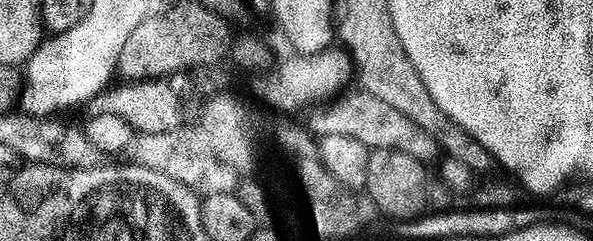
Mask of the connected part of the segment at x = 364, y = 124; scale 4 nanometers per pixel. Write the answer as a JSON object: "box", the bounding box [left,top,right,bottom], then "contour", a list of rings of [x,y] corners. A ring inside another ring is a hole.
{"box":[311,92,442,164],"contour":[[[357,92],[349,98],[341,97],[331,104],[325,105],[321,114],[312,118],[311,133],[316,136],[354,136],[362,140],[372,150],[378,148],[394,148],[402,150],[414,156],[419,162],[432,164],[436,157],[442,154],[441,143],[422,124],[418,124],[406,116],[406,112],[400,112],[386,100],[378,100],[378,96]]]}

